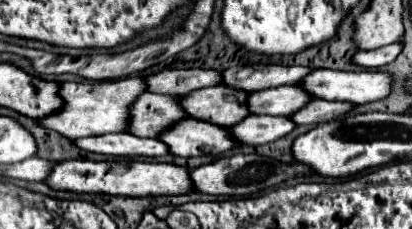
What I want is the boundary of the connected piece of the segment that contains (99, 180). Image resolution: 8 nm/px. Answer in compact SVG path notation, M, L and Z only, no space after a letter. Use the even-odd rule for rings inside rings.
M61 161L47 179L47 185L57 191L73 193L107 193L125 197L157 197L157 195L187 195L193 191L189 169L173 163L149 161Z

